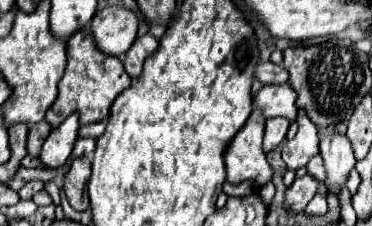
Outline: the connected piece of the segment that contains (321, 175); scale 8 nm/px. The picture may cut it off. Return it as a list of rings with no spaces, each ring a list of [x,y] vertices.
[[[315,155],[315,157],[307,163],[307,173],[313,175],[317,181],[324,181],[325,186],[329,189],[329,185],[326,182],[327,175],[325,175],[325,167],[323,167],[323,159],[321,159],[321,155]]]

